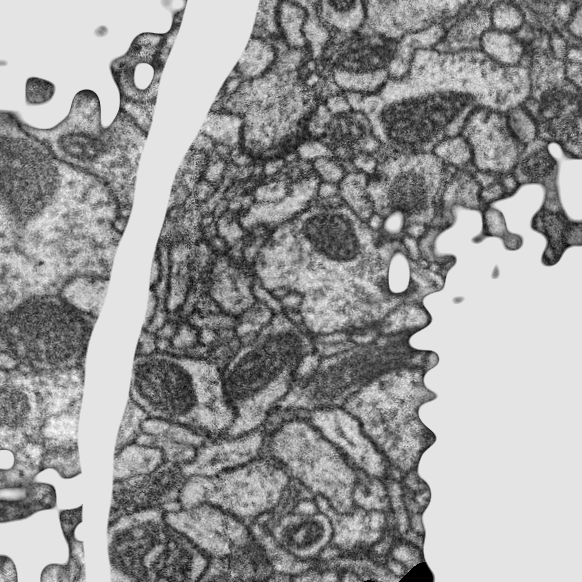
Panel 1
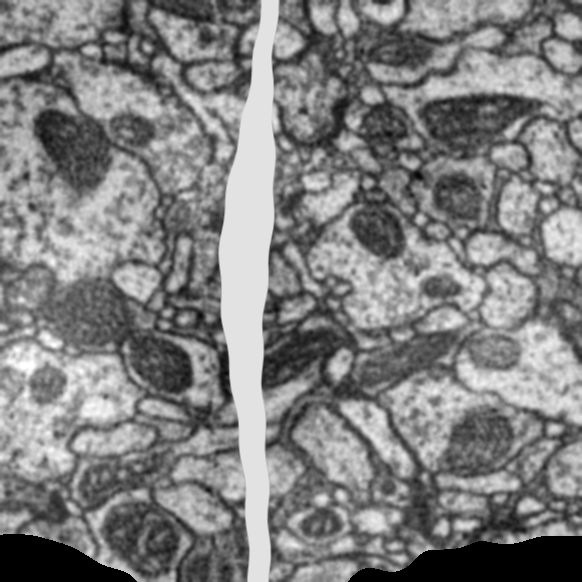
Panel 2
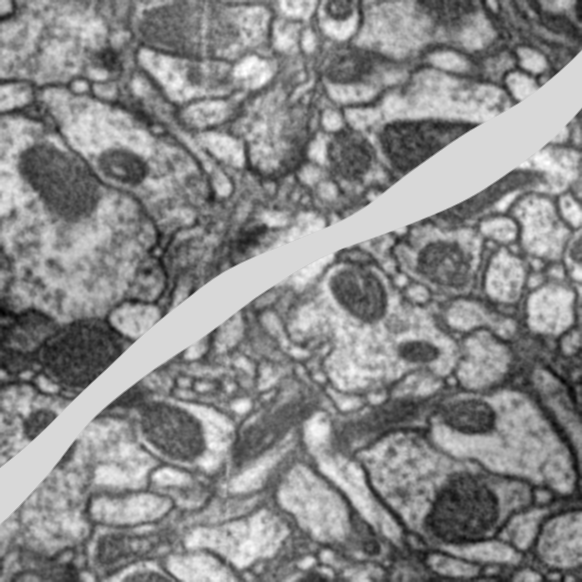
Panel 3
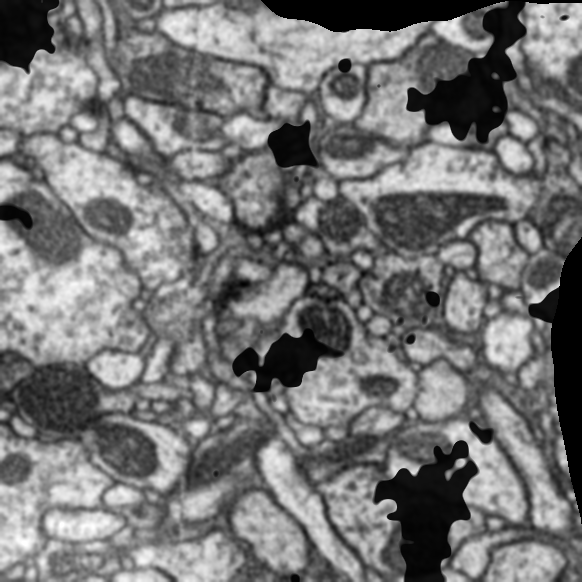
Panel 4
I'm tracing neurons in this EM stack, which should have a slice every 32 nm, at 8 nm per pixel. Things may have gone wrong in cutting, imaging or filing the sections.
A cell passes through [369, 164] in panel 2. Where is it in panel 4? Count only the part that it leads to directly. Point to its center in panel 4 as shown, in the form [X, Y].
[310, 246]

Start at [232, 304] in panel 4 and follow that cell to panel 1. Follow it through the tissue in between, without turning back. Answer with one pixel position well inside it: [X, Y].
[302, 193]

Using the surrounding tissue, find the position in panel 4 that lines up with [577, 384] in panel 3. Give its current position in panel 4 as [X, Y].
[535, 418]

